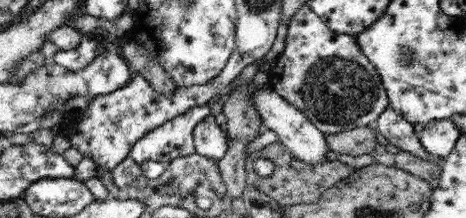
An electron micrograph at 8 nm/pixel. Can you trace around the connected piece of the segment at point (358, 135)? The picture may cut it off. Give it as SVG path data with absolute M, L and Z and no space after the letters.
M361 126L335 134L325 134L330 151L339 155L349 155L357 157L365 154L373 154L379 146L375 130L372 126Z

